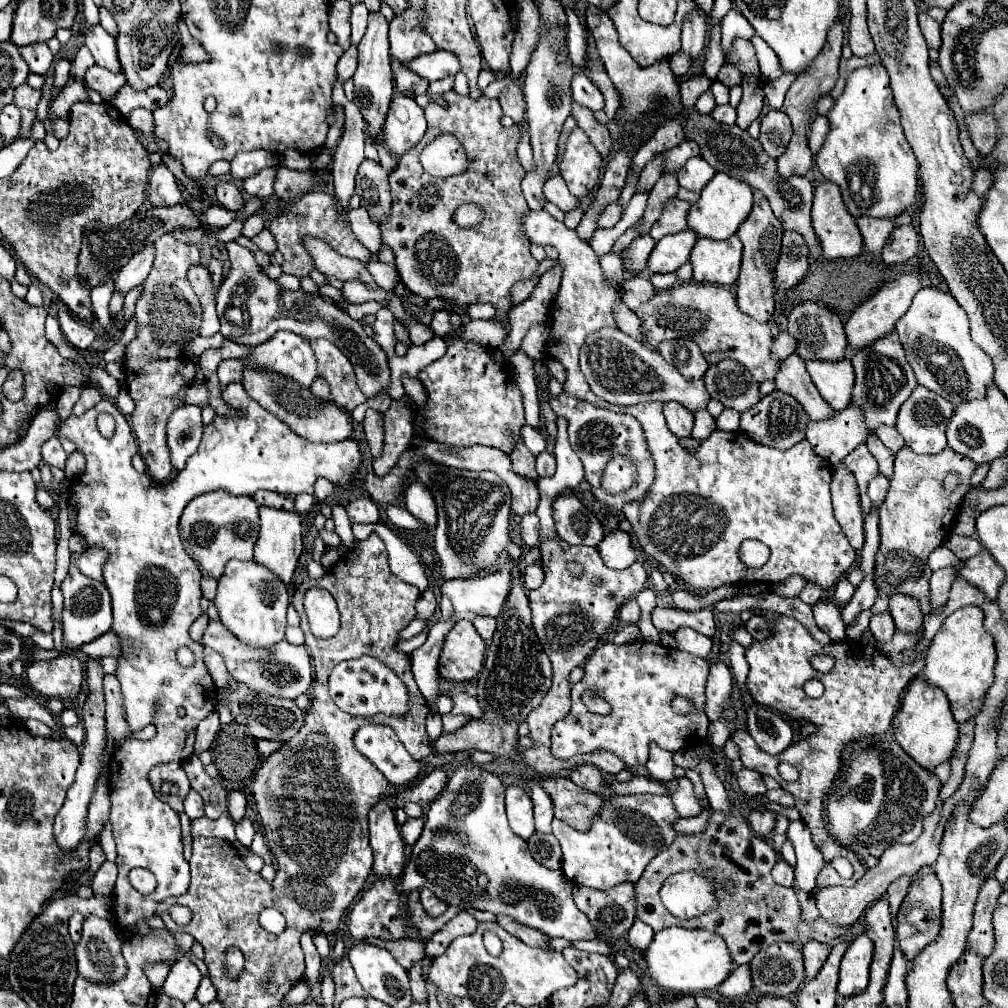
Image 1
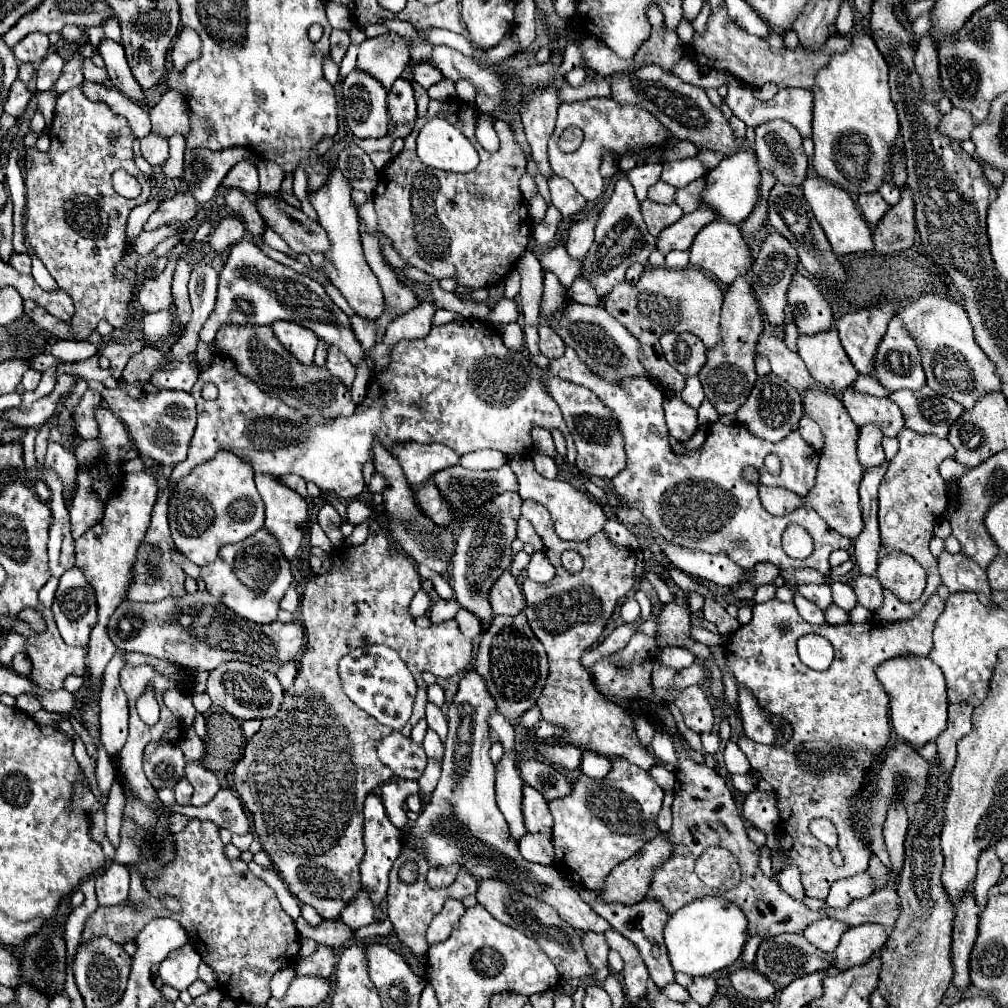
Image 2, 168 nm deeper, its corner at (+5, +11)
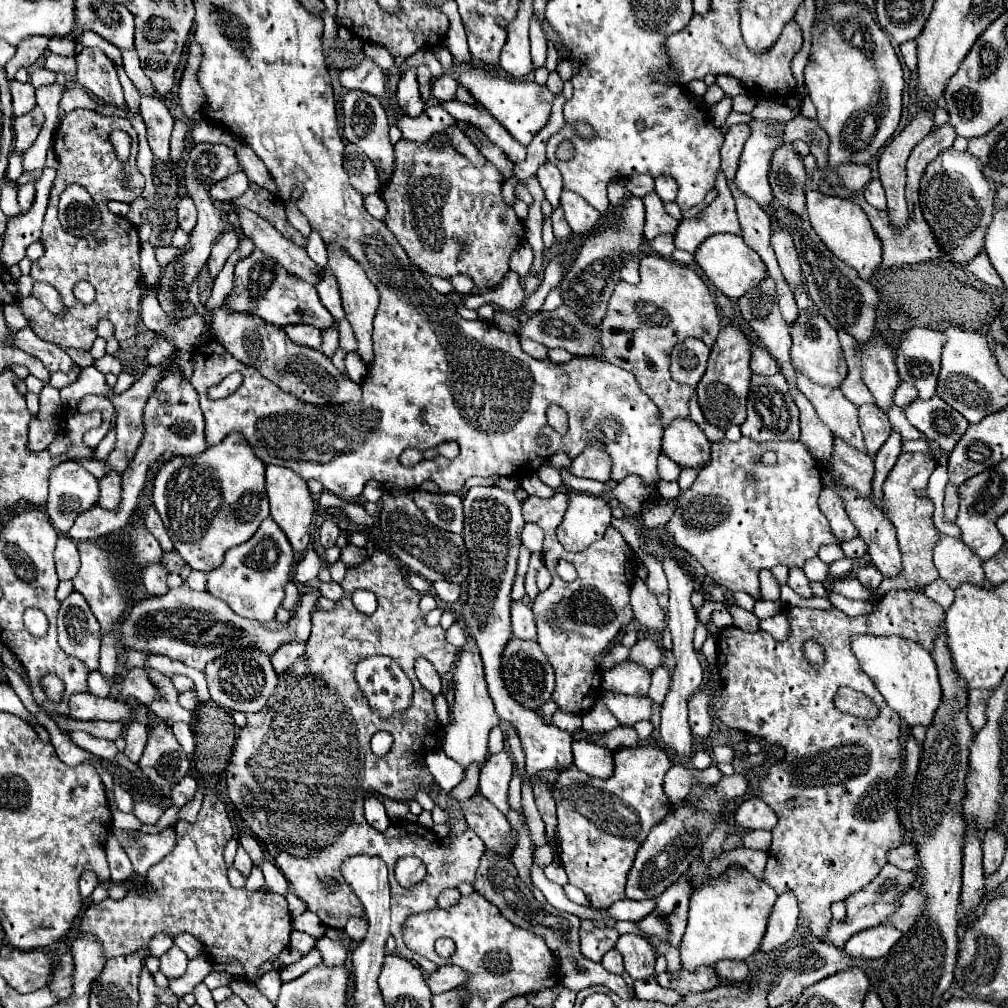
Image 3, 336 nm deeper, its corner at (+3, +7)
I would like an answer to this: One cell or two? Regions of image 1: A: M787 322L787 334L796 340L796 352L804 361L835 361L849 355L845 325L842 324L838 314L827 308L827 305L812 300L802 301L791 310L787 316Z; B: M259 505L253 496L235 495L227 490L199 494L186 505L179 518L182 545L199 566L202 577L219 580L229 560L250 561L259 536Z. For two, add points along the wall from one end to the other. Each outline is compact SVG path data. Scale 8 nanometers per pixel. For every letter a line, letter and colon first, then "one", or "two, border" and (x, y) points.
A: one
B: one

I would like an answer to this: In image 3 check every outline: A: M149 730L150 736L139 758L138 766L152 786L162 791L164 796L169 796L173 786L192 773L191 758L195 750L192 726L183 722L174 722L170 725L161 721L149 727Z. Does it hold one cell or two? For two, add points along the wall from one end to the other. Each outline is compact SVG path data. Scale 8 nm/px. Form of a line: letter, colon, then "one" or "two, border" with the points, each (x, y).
A: two, border (171, 725), (172, 733), (177, 742), (190, 758)

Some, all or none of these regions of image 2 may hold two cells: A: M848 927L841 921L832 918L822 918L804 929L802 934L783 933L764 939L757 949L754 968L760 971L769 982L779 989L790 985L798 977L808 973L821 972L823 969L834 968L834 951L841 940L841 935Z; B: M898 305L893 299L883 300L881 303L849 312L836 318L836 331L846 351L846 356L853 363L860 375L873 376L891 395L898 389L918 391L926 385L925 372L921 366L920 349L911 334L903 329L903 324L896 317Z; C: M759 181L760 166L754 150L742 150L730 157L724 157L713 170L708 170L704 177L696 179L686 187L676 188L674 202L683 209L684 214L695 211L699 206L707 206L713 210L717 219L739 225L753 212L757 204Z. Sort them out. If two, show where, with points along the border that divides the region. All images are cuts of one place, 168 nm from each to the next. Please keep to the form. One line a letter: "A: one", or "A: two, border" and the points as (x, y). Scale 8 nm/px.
A: two, border (802, 933), (816, 948), (832, 955)
B: two, border (895, 316), (887, 324), (878, 342), (873, 355), (870, 375)
C: two, border (704, 177), (704, 186), (699, 195), (700, 205)

